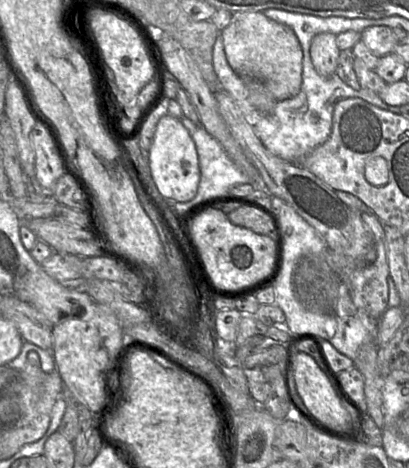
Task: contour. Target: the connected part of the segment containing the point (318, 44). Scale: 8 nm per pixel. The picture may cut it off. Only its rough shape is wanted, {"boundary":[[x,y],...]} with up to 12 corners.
{"boundary":[[317,34],[309,48],[316,72],[334,74],[340,49],[336,36]]}

